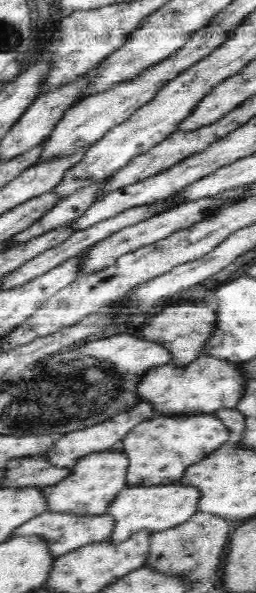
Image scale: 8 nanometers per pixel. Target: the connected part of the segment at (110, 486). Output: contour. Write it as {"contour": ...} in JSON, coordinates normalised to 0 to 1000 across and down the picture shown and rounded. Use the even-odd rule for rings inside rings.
{"contour":[[[398,761],[313,771],[230,815],[160,823],[191,862],[293,868],[402,868],[438,841],[500,818],[488,806],[500,772],[484,764]]]}

